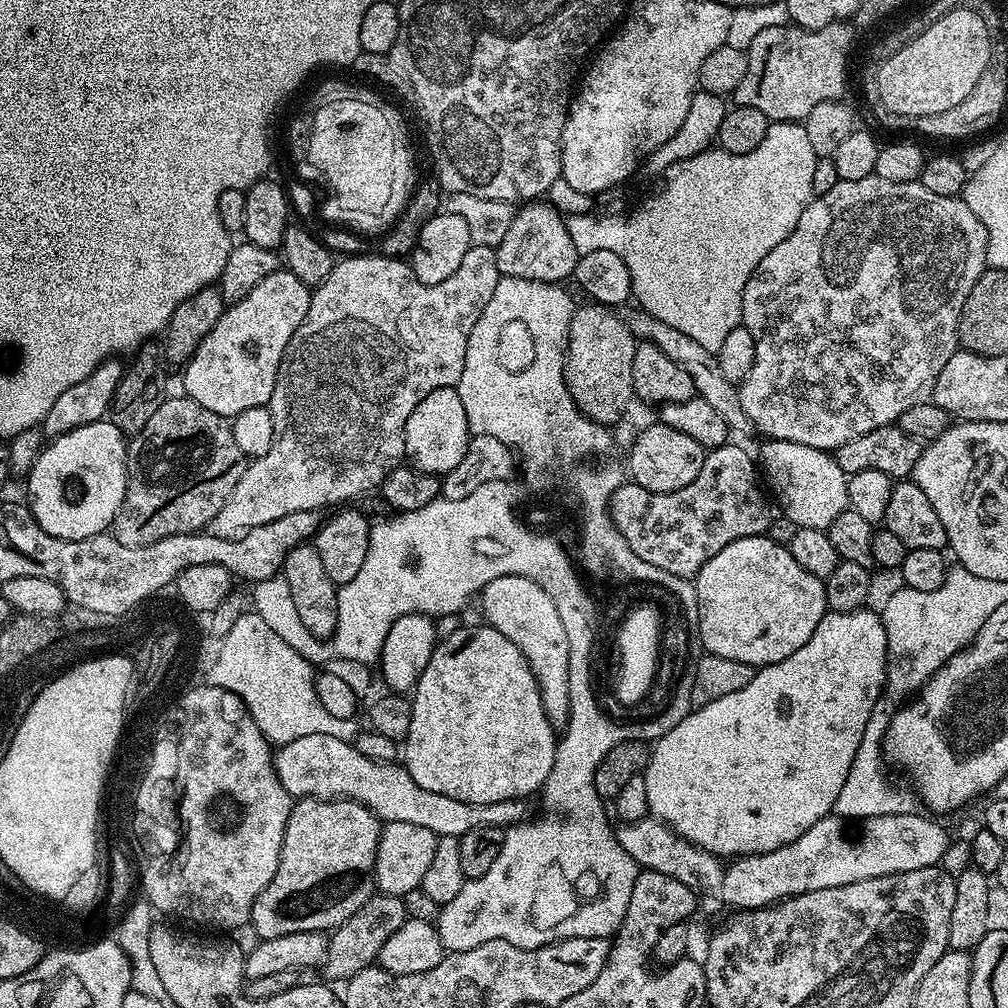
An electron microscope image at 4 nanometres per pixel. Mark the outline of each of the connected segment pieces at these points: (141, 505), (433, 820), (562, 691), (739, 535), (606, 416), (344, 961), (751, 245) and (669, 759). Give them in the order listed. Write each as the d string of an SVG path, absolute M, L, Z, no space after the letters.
M183 394L169 395L142 430L127 441L128 446L128 489L126 498L118 510L110 534L126 546L146 546L162 538L170 538L183 532L198 532L207 529L212 520L226 506L226 498L234 494L238 478L242 478L246 458L234 442L234 430L225 417L198 406Z
M311 734L294 741L281 743L275 753L276 773L282 786L293 798L311 798L314 800L353 800L366 806L382 822L410 822L413 826L426 826L437 838L444 835L465 836L478 826L494 826L505 830L525 819L524 800L507 800L489 804L471 804L458 802L458 798L446 798L446 794L434 794L434 790L422 790L414 778L410 778L407 768L399 763L371 760L360 754L352 742L332 738L325 734Z
M504 575L504 577L492 580L492 582L483 588L479 595L479 600L485 616L483 616L485 623L510 638L523 651L523 656L527 658L532 673L534 673L539 684L543 708L546 710L548 720L551 721L553 727L563 727L567 723L569 712L570 642L567 641L567 633L558 614L555 601L536 581L520 575Z
M729 442L705 455L698 478L690 486L682 486L682 490L654 494L642 486L624 482L611 498L610 513L612 523L638 558L666 570L666 574L692 580L730 542L767 533L774 512L768 509L769 497L766 492L764 497L763 491L753 453L751 456L735 442Z
M584 302L584 305L577 307L572 314L572 321L570 322L570 330L568 331L568 351L566 353L566 359L564 361L564 381L568 383L568 389L570 394L576 399L576 404L580 408L581 412L588 417L589 420L595 420L598 424L605 426L612 426L612 423L623 414L628 408L628 403L633 403L634 393L632 390L632 371L634 370L634 350L638 343L635 336L632 335L631 330L628 329L625 317L615 316L611 307L603 304L597 304L595 302Z
M374 894L346 922L342 922L328 936L328 955L322 965L323 979L328 982L340 980L347 982L358 970L366 970L373 967L379 961L382 946L386 946L386 938L394 934L409 919L408 907L404 905L403 899L399 896L386 896Z
M772 122L766 138L750 154L709 150L678 162L664 171L660 189L628 217L576 212L567 217L566 230L570 230L570 242L581 256L594 250L614 250L632 275L635 303L654 318L694 338L705 350L716 352L730 330L741 327L742 294L758 262L798 226L802 210L812 201L817 159L803 123Z
M865 606L853 612L825 612L822 622L818 622L818 630L810 634L810 642L806 642L802 650L794 650L794 654L782 662L763 665L754 678L750 678L750 683L742 686L742 690L726 694L726 698L717 698L701 708L693 708L686 718L682 718L682 722L678 722L678 726L674 726L674 730L655 741L648 766L642 773L646 782L649 813L662 823L669 824L691 844L697 844L702 850L721 858L753 856L778 850L778 846L794 842L794 838L806 834L814 822L826 818L835 809L842 786L846 786L854 754L858 754L858 746L862 746L862 734L866 734L866 722L870 722L870 714L884 692L884 681L888 679L888 643L884 622L879 611L871 612L870 609Z

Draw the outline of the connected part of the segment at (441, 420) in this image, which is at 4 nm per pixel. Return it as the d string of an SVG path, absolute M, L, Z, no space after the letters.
M439 388L434 390L434 394L426 394L426 398L414 406L414 414L406 418L404 454L411 467L443 478L450 470L454 470L454 466L458 466L458 462L462 462L462 454L466 454L469 439L462 398L455 388Z

